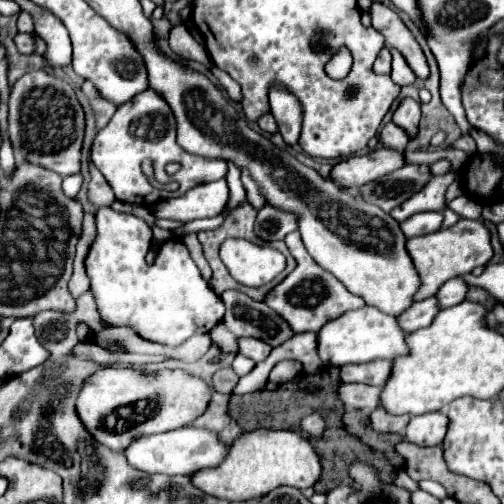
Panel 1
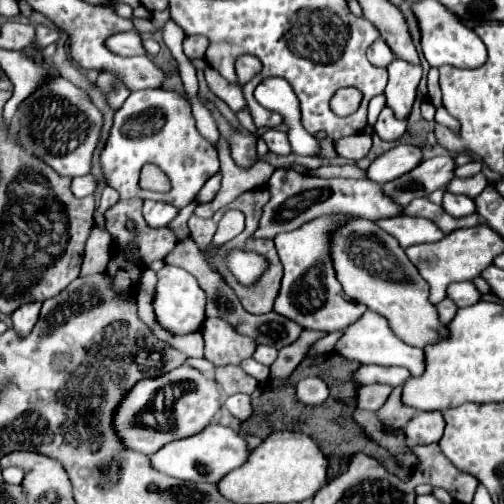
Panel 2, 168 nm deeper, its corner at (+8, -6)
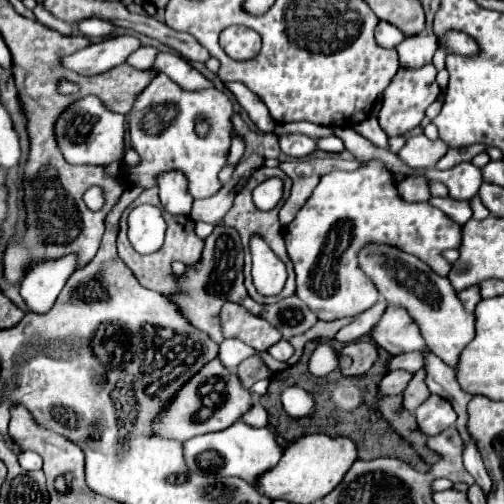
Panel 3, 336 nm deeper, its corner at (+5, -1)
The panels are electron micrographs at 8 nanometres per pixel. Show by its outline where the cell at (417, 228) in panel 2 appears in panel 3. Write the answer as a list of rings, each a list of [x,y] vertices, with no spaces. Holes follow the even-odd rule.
[[[369,161],[363,169],[357,169],[357,171],[351,171],[351,173],[345,173],[345,171],[327,173],[327,175],[321,179],[321,183],[315,187],[315,191],[311,193],[311,197],[307,199],[307,203],[297,211],[295,219],[285,227],[283,237],[285,237],[285,245],[287,245],[287,255],[289,255],[289,259],[293,261],[295,273],[297,273],[297,289],[295,289],[295,295],[297,295],[311,311],[315,311],[315,315],[317,315],[321,321],[335,321],[335,319],[341,319],[341,317],[355,317],[355,315],[367,311],[369,307],[373,307],[373,305],[377,303],[377,299],[379,299],[379,293],[377,293],[377,289],[373,287],[373,283],[371,283],[371,281],[359,271],[359,267],[357,267],[357,257],[355,257],[355,255],[357,255],[357,251],[359,251],[365,243],[387,243],[387,245],[395,245],[395,247],[403,249],[405,253],[411,253],[411,255],[415,255],[415,257],[419,257],[419,259],[425,259],[425,263],[427,263],[435,273],[447,275],[449,269],[451,269],[451,265],[441,257],[441,251],[443,251],[443,249],[457,249],[457,247],[459,247],[459,241],[461,241],[461,225],[455,225],[455,221],[451,221],[443,211],[431,207],[429,203],[407,203],[407,201],[403,201],[403,199],[397,195],[397,187],[395,187],[393,175],[381,165],[381,161]]]

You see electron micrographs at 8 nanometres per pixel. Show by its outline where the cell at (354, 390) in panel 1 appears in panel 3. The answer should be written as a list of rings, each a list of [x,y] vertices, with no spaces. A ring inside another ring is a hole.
[[[389,371],[379,381],[379,393],[381,395],[401,395],[403,389],[407,387],[409,379],[411,379],[411,373],[407,373],[407,371]]]

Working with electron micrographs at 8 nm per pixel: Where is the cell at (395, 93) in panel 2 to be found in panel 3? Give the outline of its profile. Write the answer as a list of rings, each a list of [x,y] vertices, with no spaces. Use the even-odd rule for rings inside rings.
[[[419,35],[419,37],[407,37],[403,43],[399,43],[399,63],[401,67],[407,65],[409,69],[419,69],[419,65],[429,65],[433,59],[433,53],[437,49],[435,35]]]

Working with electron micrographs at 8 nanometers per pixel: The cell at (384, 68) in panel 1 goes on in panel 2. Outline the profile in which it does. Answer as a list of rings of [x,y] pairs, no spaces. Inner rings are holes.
[[[378,38],[378,40],[368,48],[368,60],[370,60],[374,66],[386,68],[388,62],[392,62],[392,58],[394,58],[394,52],[390,50],[390,46],[386,44],[384,38]]]

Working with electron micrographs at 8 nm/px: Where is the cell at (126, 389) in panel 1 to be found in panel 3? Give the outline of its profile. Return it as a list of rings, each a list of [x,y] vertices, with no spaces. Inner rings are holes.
[[[219,359],[209,361],[203,365],[203,369],[175,393],[175,401],[163,409],[163,413],[157,413],[153,419],[155,435],[159,437],[171,437],[173,441],[187,441],[195,435],[221,431],[233,425],[249,407],[253,399],[247,389],[241,387],[237,375],[229,369],[225,369]]]

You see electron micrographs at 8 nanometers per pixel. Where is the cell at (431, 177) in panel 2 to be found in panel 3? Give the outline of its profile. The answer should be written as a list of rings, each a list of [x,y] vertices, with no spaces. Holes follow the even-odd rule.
[[[471,145],[469,149],[465,147],[465,149],[449,149],[439,161],[437,161],[437,169],[451,169],[451,167],[455,167],[457,163],[461,163],[461,161],[471,161],[477,153],[481,153],[481,151],[485,151],[485,145]]]

